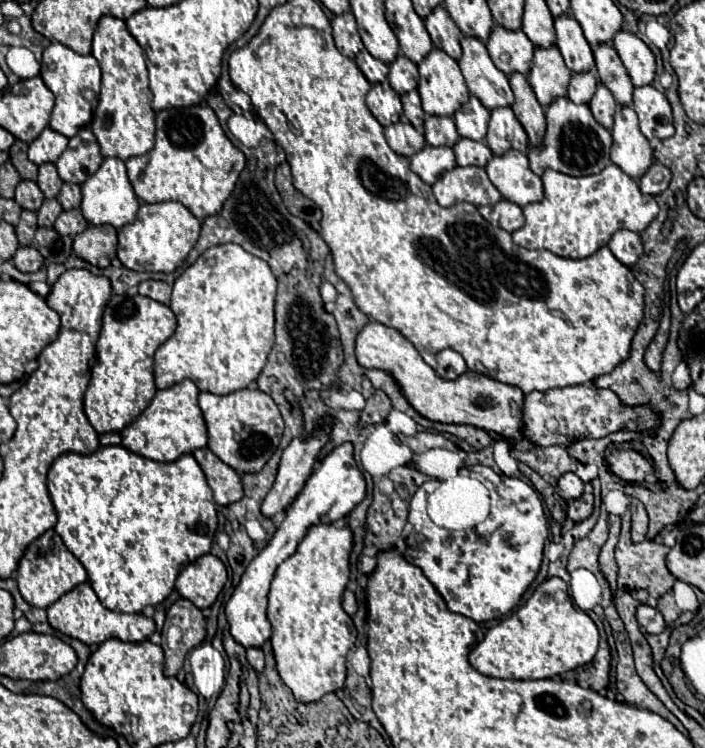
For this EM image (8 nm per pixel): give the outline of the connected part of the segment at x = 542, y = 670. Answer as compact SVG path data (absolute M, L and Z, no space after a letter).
M549 577L543 581L535 593L529 597L529 601L513 611L509 617L499 621L495 627L491 627L481 643L475 645L475 649L469 653L469 663L487 677L501 677L501 679L549 679L555 675L561 675L565 671L571 671L579 665L589 663L597 653L599 643L599 631L591 617L577 609L567 593L567 583L557 577Z

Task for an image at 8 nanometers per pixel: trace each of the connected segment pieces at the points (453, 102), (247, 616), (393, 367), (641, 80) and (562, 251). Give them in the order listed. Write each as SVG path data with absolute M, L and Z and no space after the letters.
M433 49L419 63L417 91L427 115L453 115L469 101L469 89L457 61L441 49Z
M341 443L341 447L335 447L331 453L325 455L325 459L321 459L317 471L313 471L313 475L305 483L303 491L287 507L285 519L279 525L279 529L275 531L273 539L269 539L269 543L257 555L257 559L253 559L253 563L249 563L249 567L245 569L245 573L239 581L239 585L235 587L231 599L225 607L225 615L227 615L227 621L231 625L231 635L237 643L241 643L243 647L261 649L265 645L265 641L271 639L271 625L267 621L265 611L267 611L269 585L271 585L271 579L275 575L275 569L289 555L295 553L295 549L297 549L299 541L303 539L309 525L339 521L357 503L361 503L363 497L365 497L365 479L363 479L363 473L359 471L359 467L355 463L353 443Z
M367 323L355 345L357 361L365 369L383 369L389 371L395 381L401 385L407 401L427 419L441 423L467 423L485 431L495 431L503 437L521 441L521 411L523 411L523 391L505 385L497 379L485 377L481 373L467 371L461 377L447 381L441 379L417 353L417 349L393 327L381 323Z
M619 31L613 37L613 47L617 49L635 87L643 87L653 81L655 57L653 57L651 49L635 33Z
M607 165L597 175L587 177L571 177L553 169L545 169L543 173L543 187L545 187L545 199L539 203L531 203L523 207L525 213L525 225L513 233L513 243L525 249L547 249L559 257L571 257L571 259L585 259L597 251L597 245L603 247L611 239L611 235L619 229L629 229L635 233L641 233L647 229L647 225L655 219L659 213L657 201L653 195L643 195L639 191L639 185L635 179L625 175L617 165Z

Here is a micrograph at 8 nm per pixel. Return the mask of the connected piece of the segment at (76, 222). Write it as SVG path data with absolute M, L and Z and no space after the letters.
M71 209L71 211L63 211L57 221L55 221L55 231L59 235L69 235L69 237L75 237L77 233L85 231L87 227L87 219L83 217L83 213L79 209Z

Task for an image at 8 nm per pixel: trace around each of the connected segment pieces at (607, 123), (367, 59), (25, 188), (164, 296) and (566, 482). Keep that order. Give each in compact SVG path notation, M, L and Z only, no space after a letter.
M603 83L597 85L597 91L595 91L589 107L591 107L591 111L593 111L593 117L595 117L603 127L611 129L611 125L613 125L613 113L615 113L615 109L617 109L617 101L613 99L611 91L609 91Z
M366 49L356 56L355 62L369 82L380 83L387 79L388 65L374 58Z
M21 181L15 189L15 201L23 207L23 209L29 209L29 211L39 211L41 203L43 203L43 193L41 189L37 187L35 181Z
M149 279L149 281L143 281L139 285L139 295L143 297L149 297L149 299L155 299L163 305L169 305L169 299L171 299L171 287L165 283L165 281L155 281L155 279Z
M561 475L557 483L557 493L567 501L577 499L583 493L583 481L577 475Z

